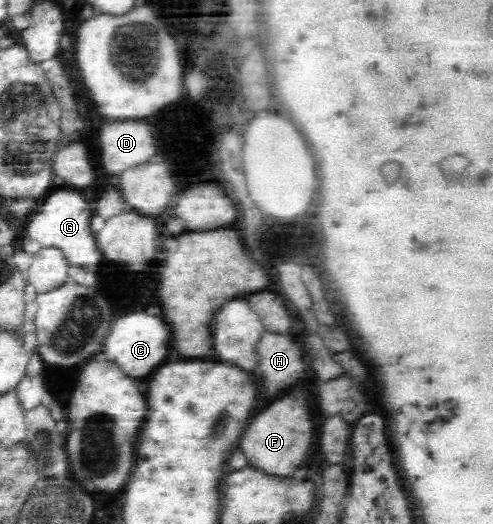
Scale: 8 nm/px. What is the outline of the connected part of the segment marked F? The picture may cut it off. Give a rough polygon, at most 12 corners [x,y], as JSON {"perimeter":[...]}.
{"perimeter":[[298,391],[255,412],[238,443],[248,465],[290,477],[314,437]]}

